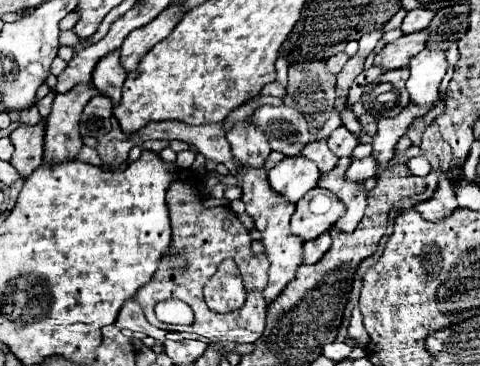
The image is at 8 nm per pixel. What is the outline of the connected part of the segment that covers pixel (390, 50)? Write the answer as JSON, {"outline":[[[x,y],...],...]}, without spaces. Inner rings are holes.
{"outline":[[[427,30],[413,32],[407,36],[401,36],[399,40],[387,44],[377,56],[375,66],[379,66],[383,72],[403,68],[409,64],[409,60],[419,54],[427,46]]]}

